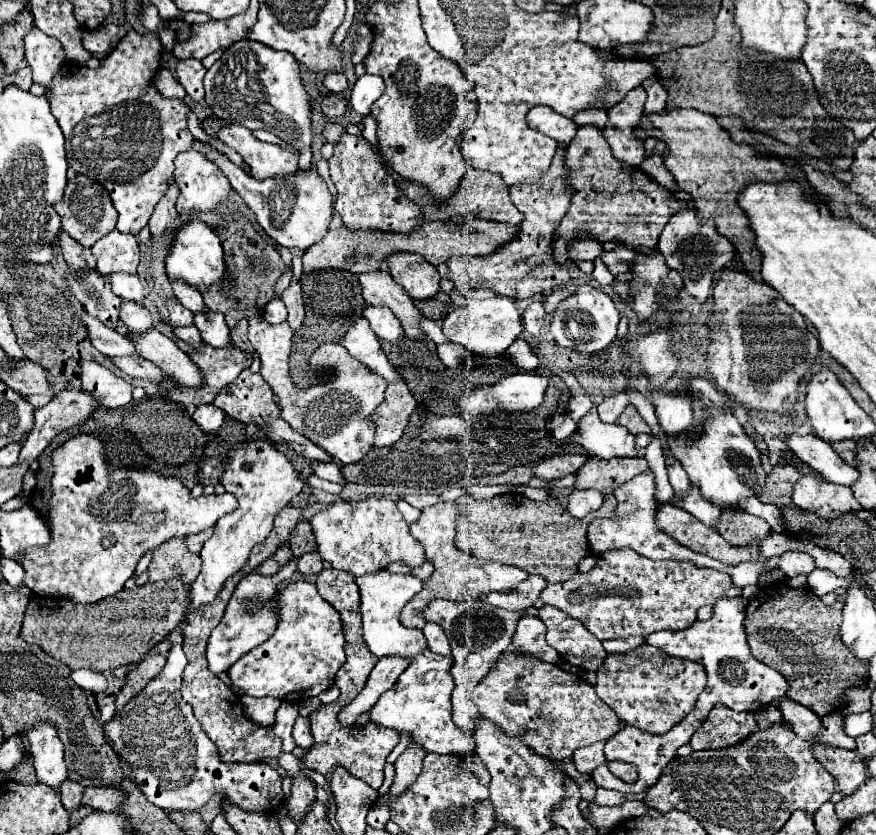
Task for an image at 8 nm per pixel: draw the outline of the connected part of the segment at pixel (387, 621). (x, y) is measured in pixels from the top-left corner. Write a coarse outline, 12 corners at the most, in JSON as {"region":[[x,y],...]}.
{"region":[[379,570],[355,578],[363,640],[409,668],[371,722],[427,752],[469,754],[451,720],[451,660],[399,622],[423,582]]}

